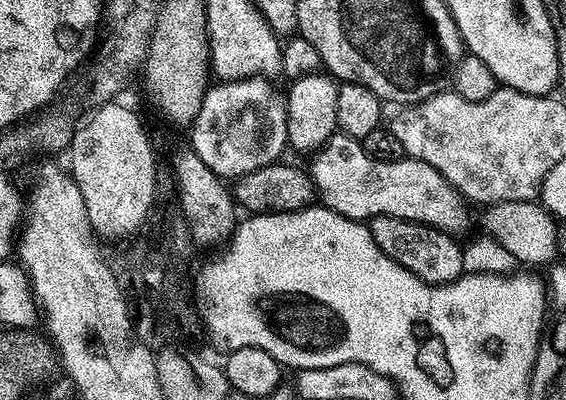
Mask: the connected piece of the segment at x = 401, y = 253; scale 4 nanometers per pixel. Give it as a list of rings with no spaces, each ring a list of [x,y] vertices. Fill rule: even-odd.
[[[375,215],[368,220],[367,226],[371,237],[375,237],[375,245],[387,253],[403,269],[415,273],[428,283],[449,283],[453,279],[460,279],[463,272],[462,244],[458,240],[434,227],[428,227],[426,223],[407,221],[390,215]]]

